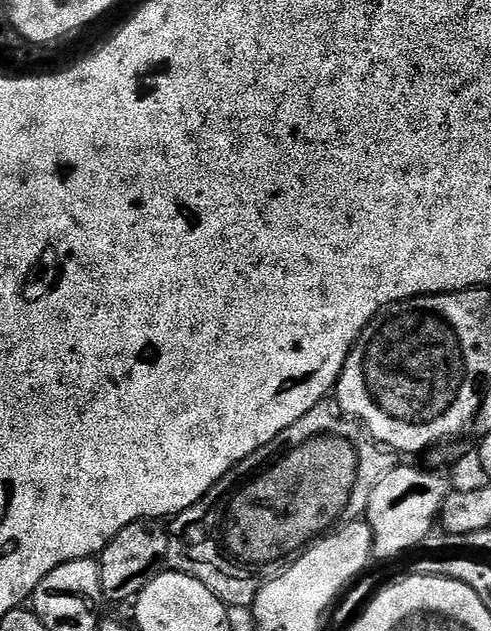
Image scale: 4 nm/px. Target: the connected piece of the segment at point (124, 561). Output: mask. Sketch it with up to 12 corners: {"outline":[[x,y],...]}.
{"outline":[[153,519],[99,554],[103,591],[132,602],[166,568],[171,544]]}

